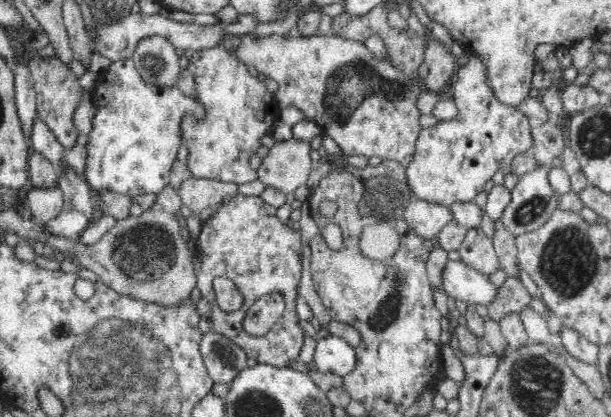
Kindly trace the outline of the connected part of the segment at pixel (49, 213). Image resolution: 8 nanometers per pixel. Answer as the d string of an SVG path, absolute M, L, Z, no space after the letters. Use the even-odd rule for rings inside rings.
M55 186L51 189L33 189L27 194L27 206L31 210L31 218L40 223L53 220L64 204L63 192Z

